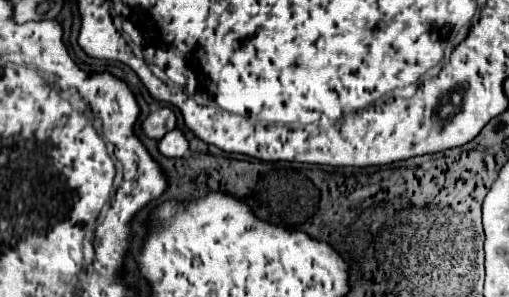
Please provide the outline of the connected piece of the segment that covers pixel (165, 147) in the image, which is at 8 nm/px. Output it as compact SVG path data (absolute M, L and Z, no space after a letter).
M173 130L173 132L167 132L161 140L159 140L159 152L167 158L181 158L187 150L189 150L189 144L183 136L181 130Z

